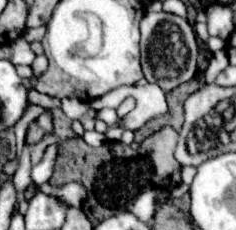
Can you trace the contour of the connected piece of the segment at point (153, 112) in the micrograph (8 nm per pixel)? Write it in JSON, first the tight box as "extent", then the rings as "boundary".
{"extent":[123,83,167,131],"boundary":[[[145,83],[145,85],[135,85],[135,95],[137,99],[137,107],[123,119],[123,127],[137,131],[139,127],[143,127],[147,121],[161,117],[167,113],[167,93],[153,83]]]}

